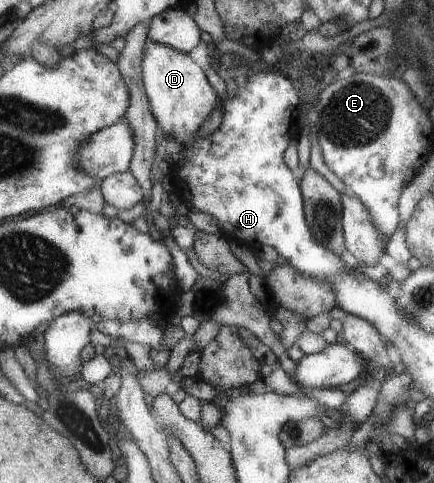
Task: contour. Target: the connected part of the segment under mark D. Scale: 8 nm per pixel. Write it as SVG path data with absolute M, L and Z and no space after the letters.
M151 40L147 42L141 66L143 82L158 126L181 146L193 144L198 138L199 128L221 101L217 98L215 88L209 84L205 70L187 52Z

